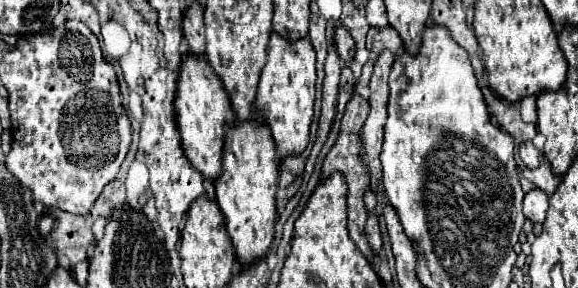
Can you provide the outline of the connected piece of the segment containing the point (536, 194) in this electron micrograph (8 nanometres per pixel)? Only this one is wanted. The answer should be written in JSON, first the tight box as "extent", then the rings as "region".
{"extent":[524,189,548,223],"region":[[[532,189],[530,193],[526,193],[524,197],[526,219],[530,219],[532,223],[542,223],[546,219],[546,211],[548,211],[548,195],[544,191]]]}

